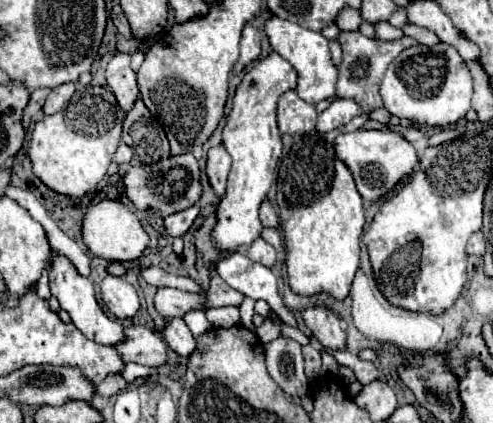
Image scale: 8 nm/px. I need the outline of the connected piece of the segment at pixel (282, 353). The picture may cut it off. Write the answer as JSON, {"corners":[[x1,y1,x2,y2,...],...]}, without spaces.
{"corners":[[277,337,265,345,267,371,271,379,291,397,307,395,307,377,303,373,301,345,287,337]]}

